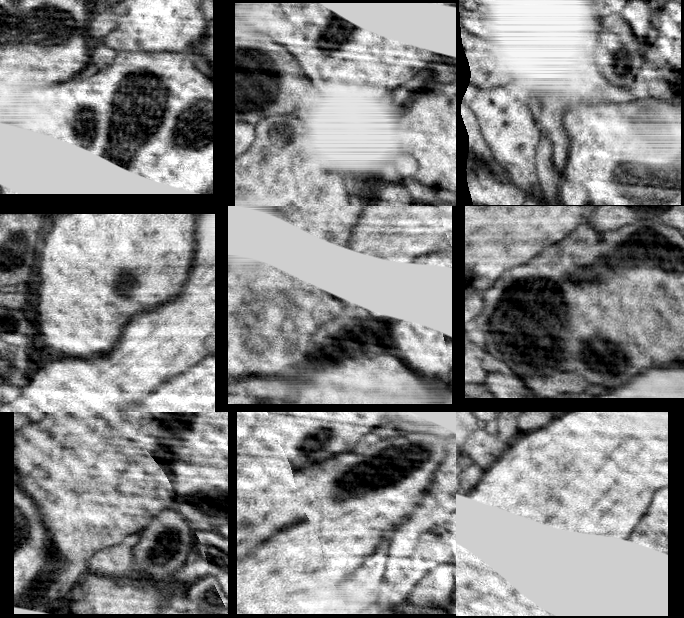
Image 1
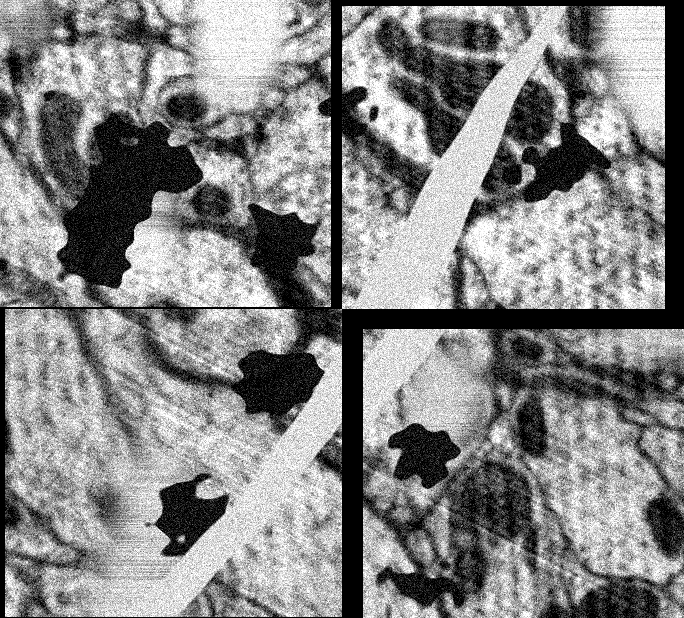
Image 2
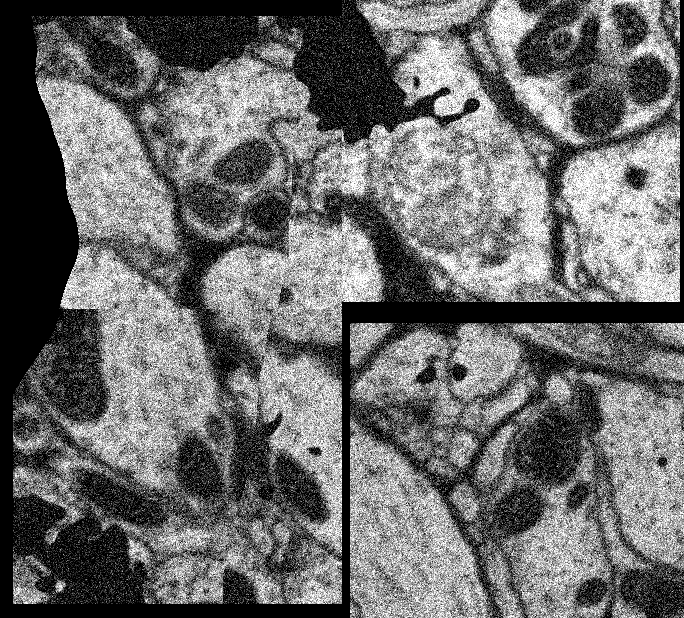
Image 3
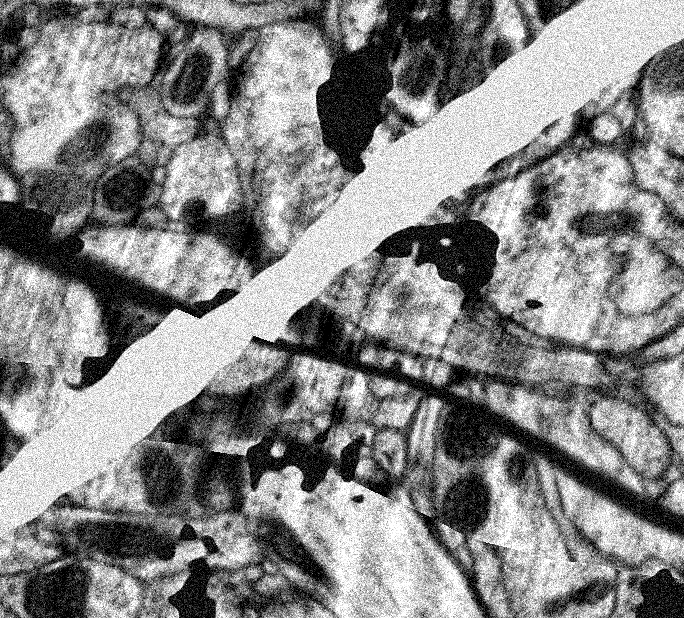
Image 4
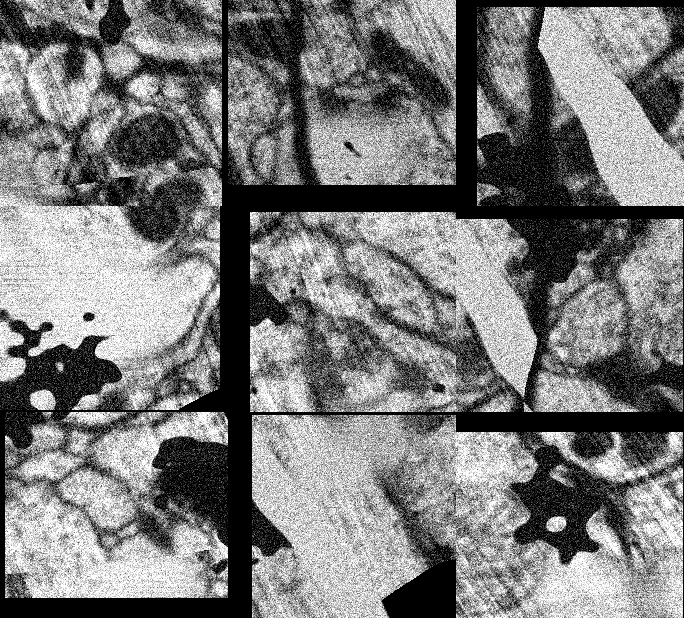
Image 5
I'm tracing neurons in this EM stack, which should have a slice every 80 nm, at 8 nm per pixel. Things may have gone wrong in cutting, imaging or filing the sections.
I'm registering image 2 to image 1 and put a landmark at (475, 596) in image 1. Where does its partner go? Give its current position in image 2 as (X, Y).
(227, 452)

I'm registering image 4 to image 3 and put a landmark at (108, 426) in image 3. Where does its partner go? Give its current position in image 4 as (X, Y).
(42, 406)

